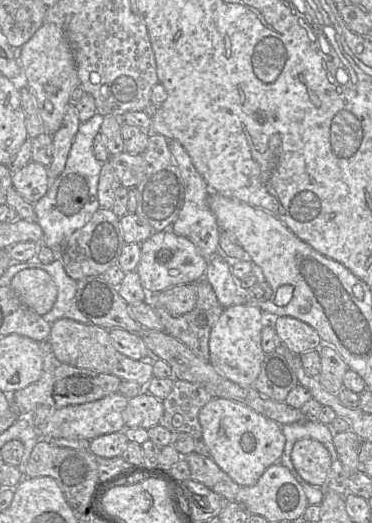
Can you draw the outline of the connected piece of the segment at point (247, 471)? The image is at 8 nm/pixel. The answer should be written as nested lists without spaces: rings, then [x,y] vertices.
[[[214,397],[198,416],[210,457],[240,486],[254,485],[269,466],[280,461],[286,440],[281,426],[246,405]]]

